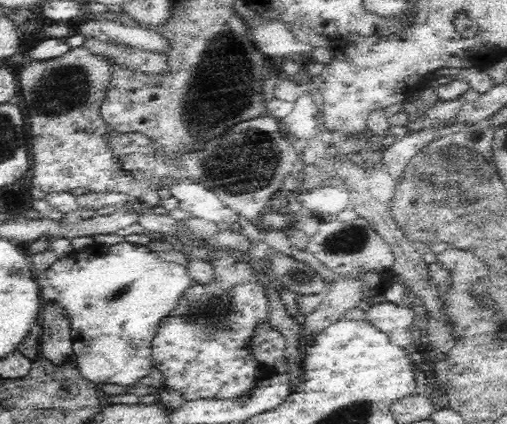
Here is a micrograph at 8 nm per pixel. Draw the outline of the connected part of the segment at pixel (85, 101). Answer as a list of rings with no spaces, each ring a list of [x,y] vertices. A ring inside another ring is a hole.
[[[81,46],[72,48],[52,60],[31,60],[20,70],[20,92],[26,108],[26,120],[30,124],[28,139],[30,140],[30,156],[32,156],[32,186],[41,189],[46,194],[67,192],[76,198],[82,194],[102,194],[114,192],[114,196],[129,196],[137,202],[151,208],[160,206],[162,199],[157,189],[150,182],[142,182],[132,175],[130,169],[122,169],[124,165],[118,155],[111,150],[111,139],[120,134],[114,130],[100,114],[100,108],[110,83],[110,66],[112,61],[106,57],[92,56]]]

